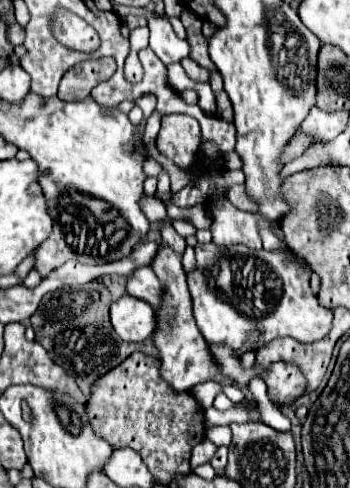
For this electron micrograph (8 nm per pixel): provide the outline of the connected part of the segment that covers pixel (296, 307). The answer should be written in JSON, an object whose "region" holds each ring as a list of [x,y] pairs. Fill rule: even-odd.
{"region":[[[197,243],[195,253],[197,263],[187,275],[187,283],[197,327],[209,343],[241,349],[247,337],[257,331],[257,349],[261,349],[285,335],[301,343],[315,343],[329,333],[333,313],[317,303],[317,295],[309,287],[311,269],[301,269],[289,255],[215,243]]]}

